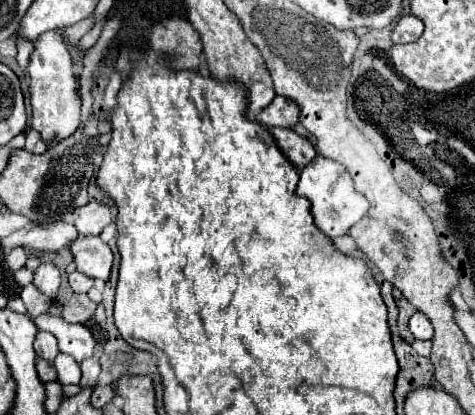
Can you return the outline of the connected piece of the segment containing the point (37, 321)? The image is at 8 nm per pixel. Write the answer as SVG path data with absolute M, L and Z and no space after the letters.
M50 313L32 317L32 321L38 327L38 331L52 333L58 339L60 351L74 357L78 363L82 363L86 357L92 355L96 341L84 325L70 325L62 317L54 317Z

